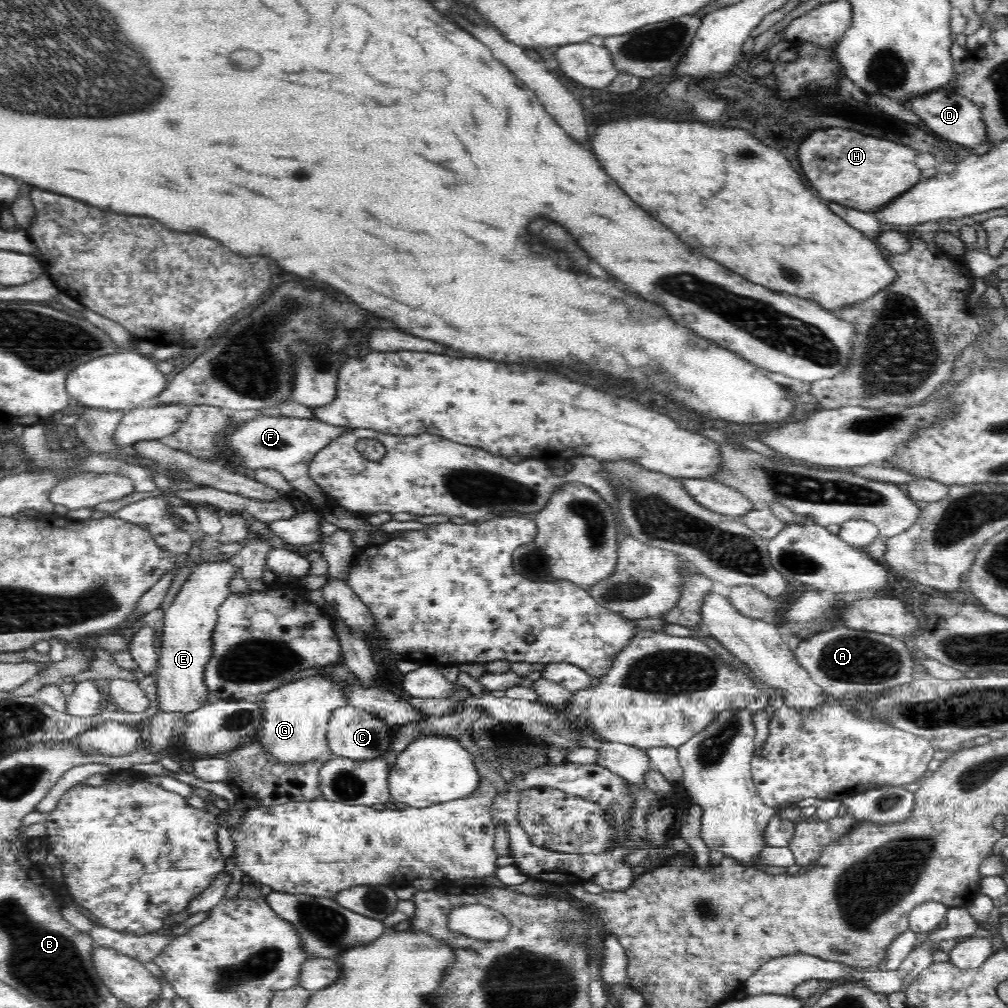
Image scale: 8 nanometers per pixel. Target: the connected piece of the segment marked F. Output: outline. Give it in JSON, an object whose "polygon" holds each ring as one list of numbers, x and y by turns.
{"polygon":[[258,411,256,418,242,422,236,431,224,436,223,439,229,442,231,450,236,452,233,459,239,461,239,466,252,471,266,467,274,468,294,489,305,492,312,505,322,508,330,504,331,500,310,477,310,462,318,451,348,430,351,428,334,426,317,418,302,419,284,415,272,417]]}

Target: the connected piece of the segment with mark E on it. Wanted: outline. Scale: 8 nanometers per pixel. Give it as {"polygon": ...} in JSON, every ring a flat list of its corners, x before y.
{"polygon":[[230,561,194,566,174,602,165,610,160,665,155,680,161,712,181,712,186,715,207,703,210,693,204,672,208,660,212,658,212,638,220,616,218,607,228,600,231,594,230,580,238,570]]}

